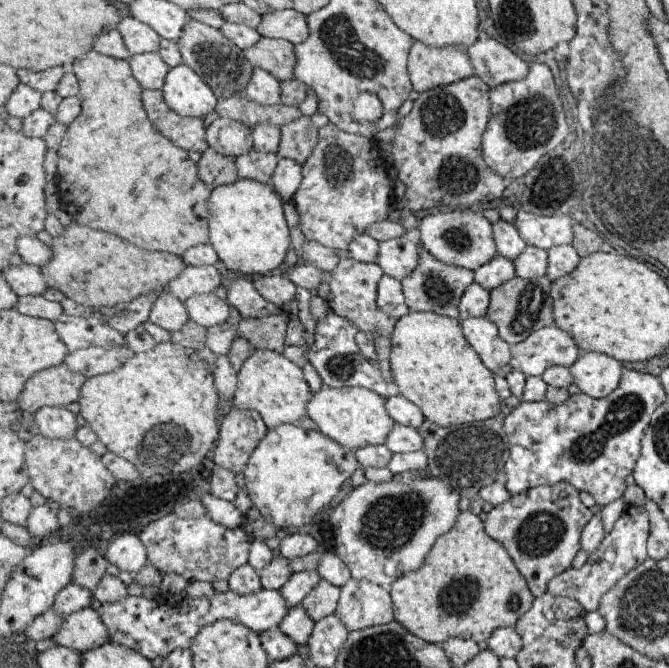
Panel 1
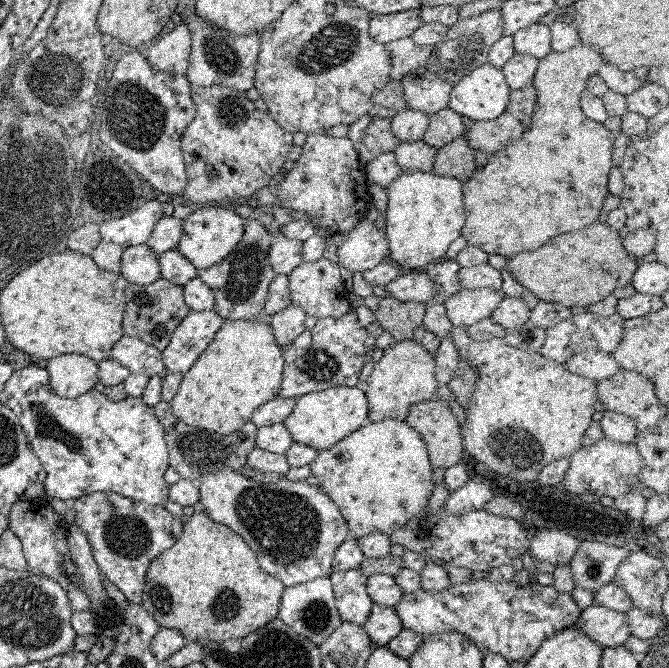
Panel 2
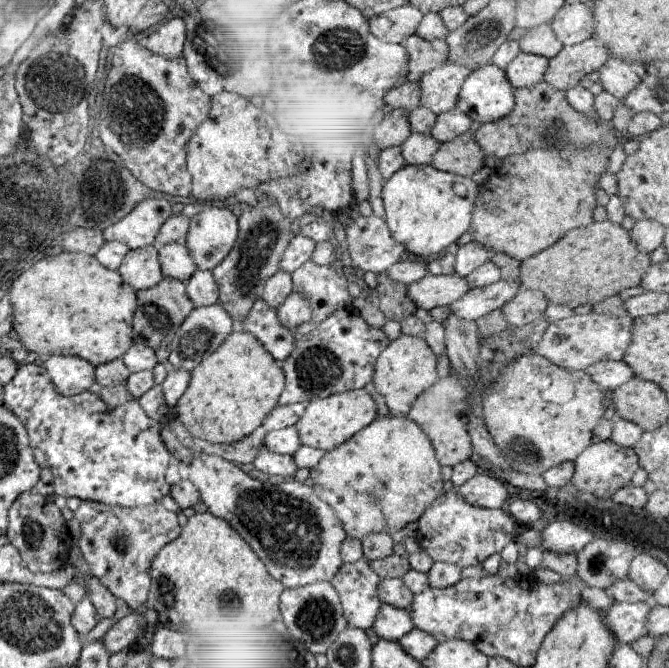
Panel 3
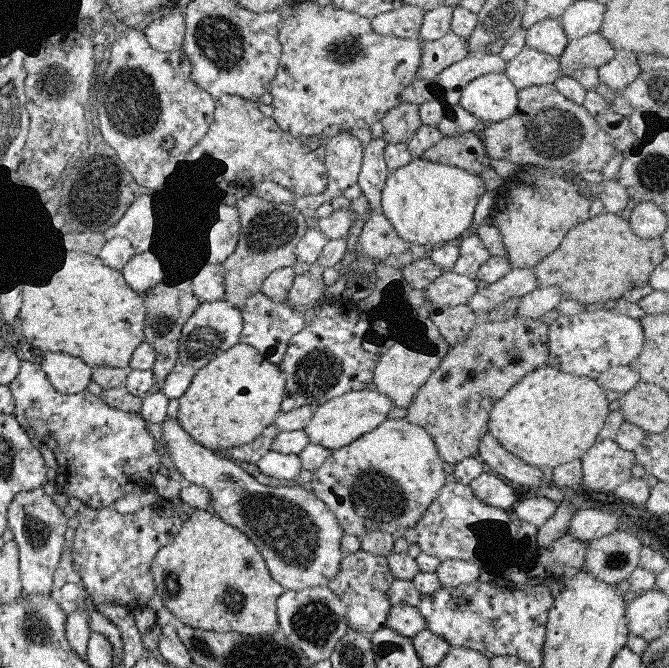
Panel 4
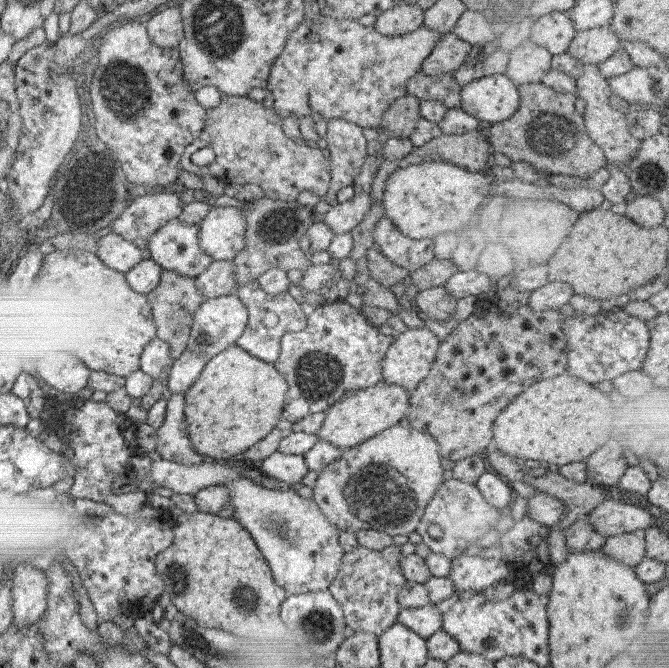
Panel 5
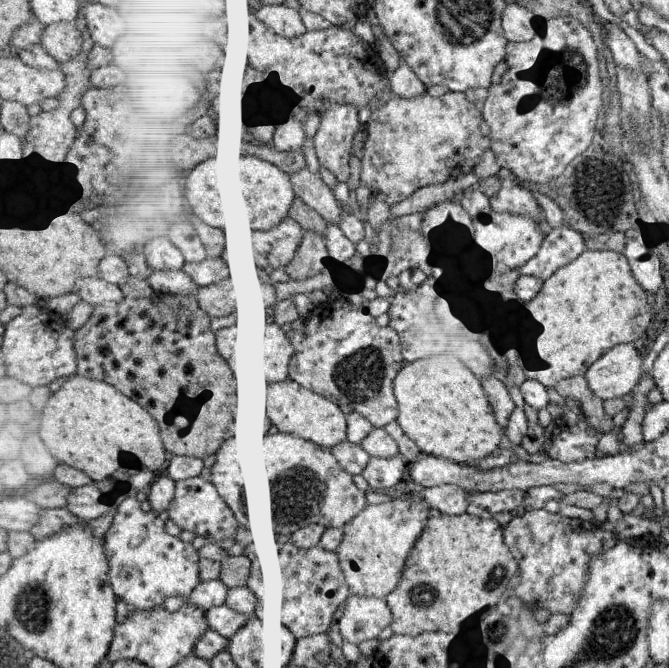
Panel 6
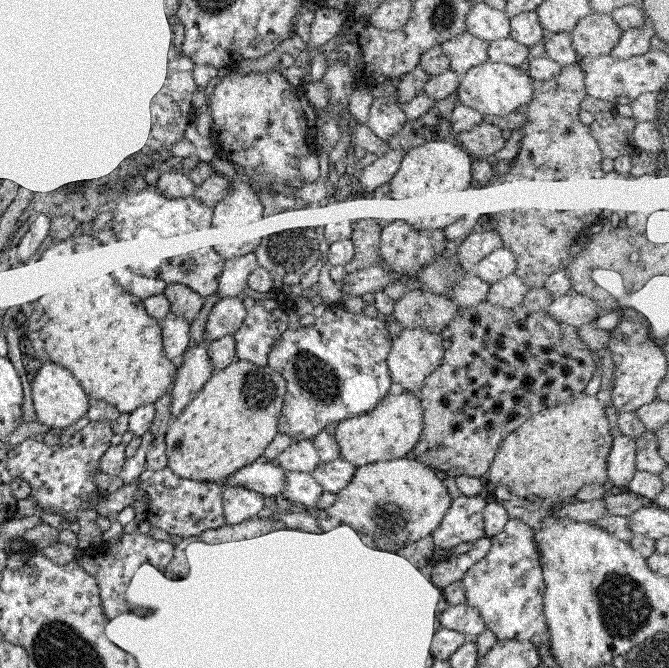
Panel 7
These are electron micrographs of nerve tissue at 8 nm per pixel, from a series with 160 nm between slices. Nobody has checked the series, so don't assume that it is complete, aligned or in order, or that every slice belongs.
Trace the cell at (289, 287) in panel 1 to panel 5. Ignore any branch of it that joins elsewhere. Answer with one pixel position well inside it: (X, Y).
(473, 283)

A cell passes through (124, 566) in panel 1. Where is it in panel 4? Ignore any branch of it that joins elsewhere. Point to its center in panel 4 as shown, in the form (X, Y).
(587, 525)

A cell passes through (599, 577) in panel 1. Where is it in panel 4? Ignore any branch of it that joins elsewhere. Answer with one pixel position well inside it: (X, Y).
(38, 528)

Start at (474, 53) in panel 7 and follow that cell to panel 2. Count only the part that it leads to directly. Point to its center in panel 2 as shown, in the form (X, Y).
(407, 55)

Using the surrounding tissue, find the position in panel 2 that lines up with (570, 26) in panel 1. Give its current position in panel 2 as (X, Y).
(98, 26)

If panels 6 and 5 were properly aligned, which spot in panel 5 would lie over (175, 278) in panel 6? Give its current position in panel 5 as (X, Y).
(482, 278)

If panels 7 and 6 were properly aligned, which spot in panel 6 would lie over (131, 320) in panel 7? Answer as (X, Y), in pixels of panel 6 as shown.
(546, 306)

